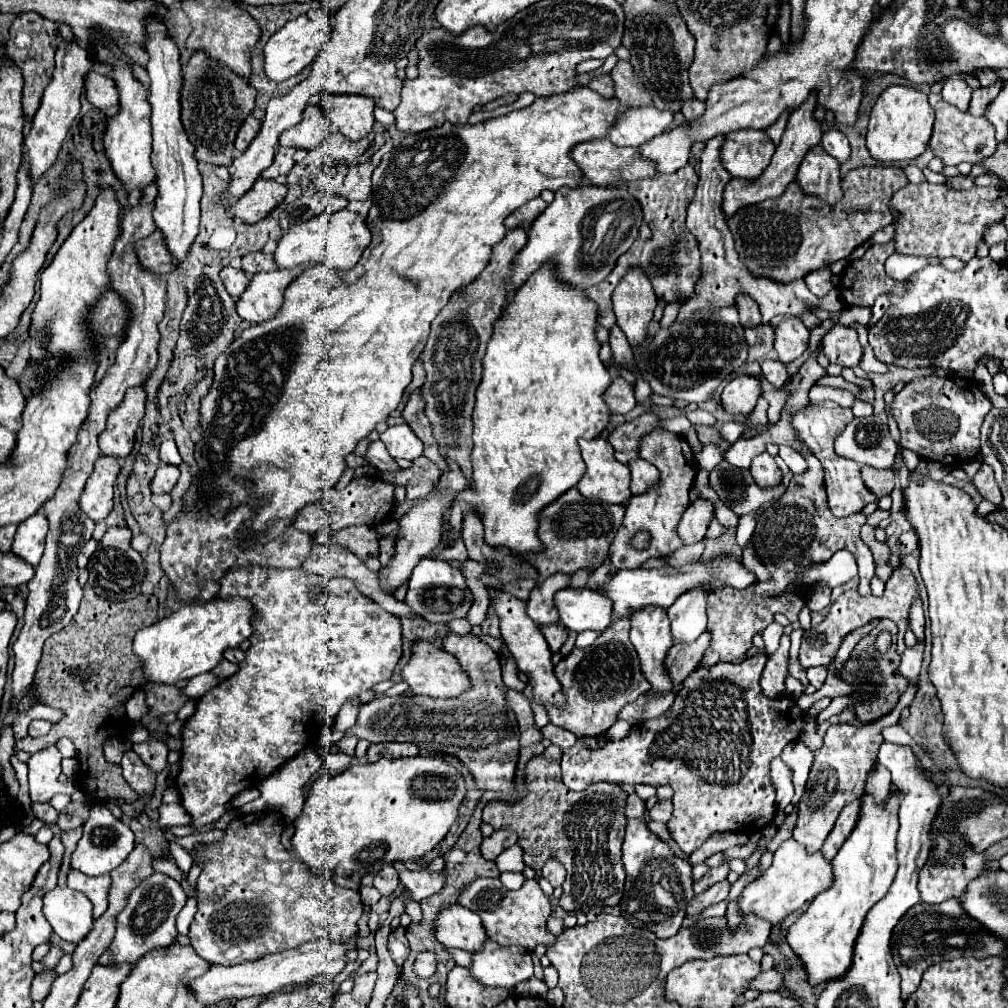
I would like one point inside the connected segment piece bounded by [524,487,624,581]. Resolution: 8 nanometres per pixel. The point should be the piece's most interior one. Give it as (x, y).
(576, 531)

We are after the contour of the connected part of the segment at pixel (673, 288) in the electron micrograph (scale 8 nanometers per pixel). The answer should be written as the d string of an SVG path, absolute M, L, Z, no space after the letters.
M686 165L672 175L656 175L654 179L628 183L628 191L642 205L644 221L650 225L654 237L650 241L636 241L618 259L614 271L606 277L606 281L602 281L602 285L594 285L594 289L586 291L588 299L598 305L596 319L602 327L610 329L616 323L610 297L612 297L612 291L616 289L616 285L620 283L620 279L634 265L638 265L646 271L646 275L652 281L652 287L656 291L656 295L660 299L664 299L666 303L672 303L672 301L682 301L684 303L684 299L690 297L690 293L694 291L694 285L696 285L696 279L698 279L698 273L700 273L698 243L694 241L694 235L686 229L686 223L684 223L686 221L686 209L688 209L690 201L694 199L694 185L698 185L698 175L696 175L692 165Z

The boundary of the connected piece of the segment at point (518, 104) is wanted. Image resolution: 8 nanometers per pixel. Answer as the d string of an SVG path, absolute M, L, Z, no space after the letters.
M526 92L518 96L517 100L514 103L502 105L500 107L504 107L504 109L506 109L506 114L508 114L512 111L530 106L535 101L535 99L536 97L533 93Z

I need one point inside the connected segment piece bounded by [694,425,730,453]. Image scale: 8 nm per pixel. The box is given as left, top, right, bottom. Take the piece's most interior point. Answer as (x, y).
(706, 435)

